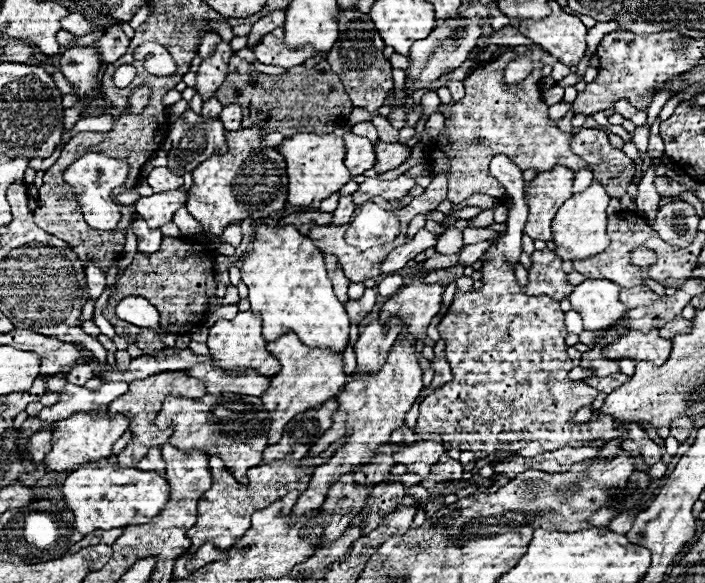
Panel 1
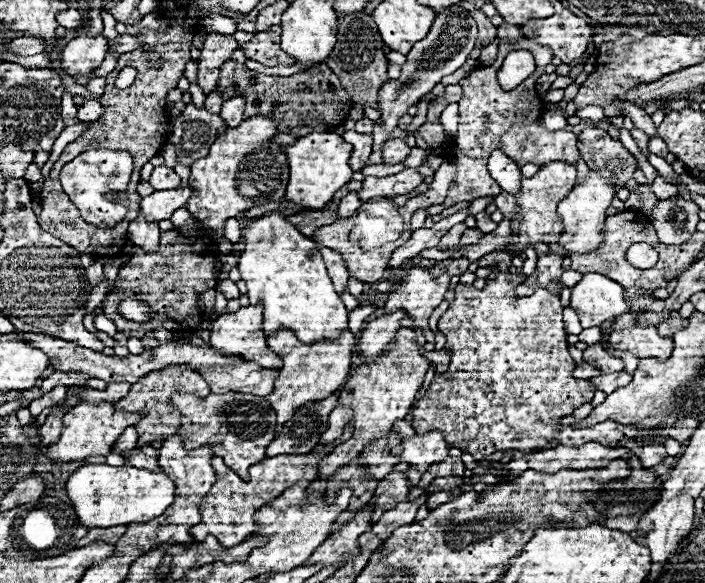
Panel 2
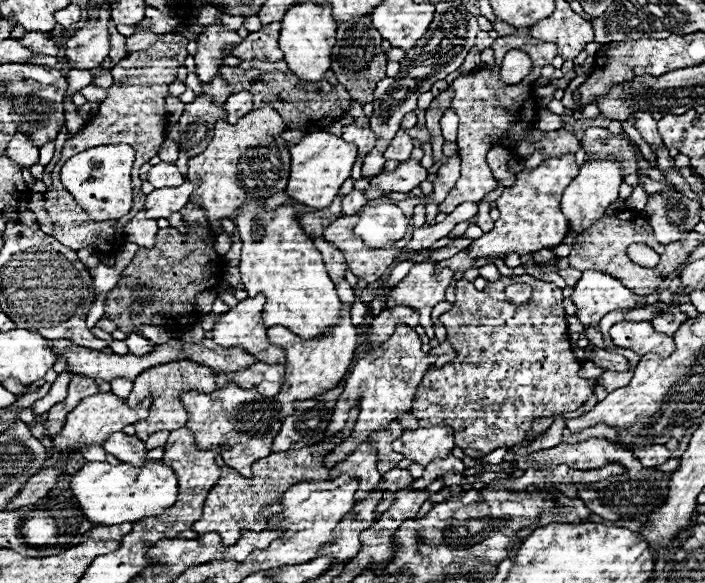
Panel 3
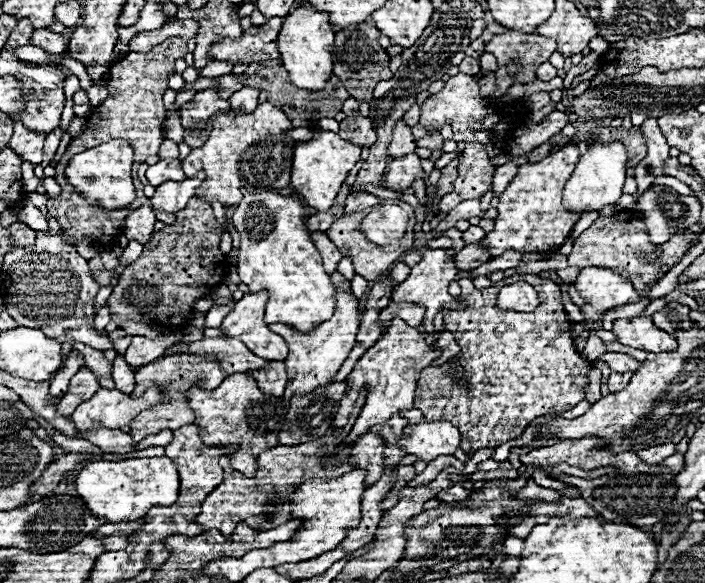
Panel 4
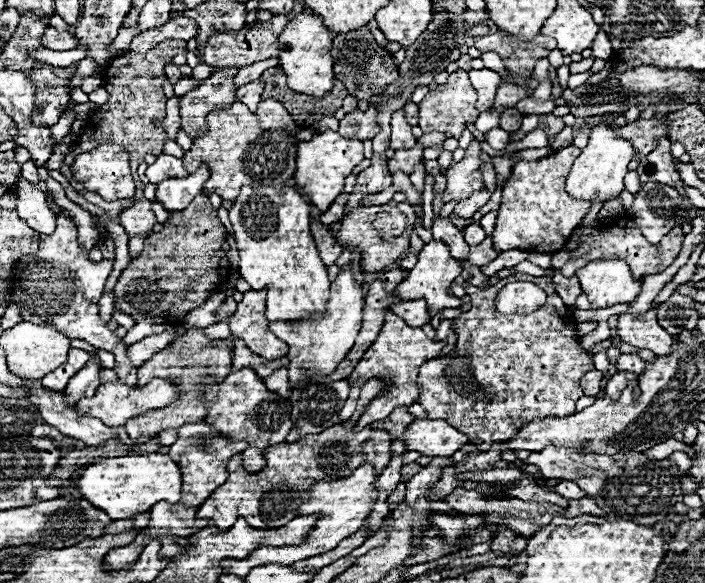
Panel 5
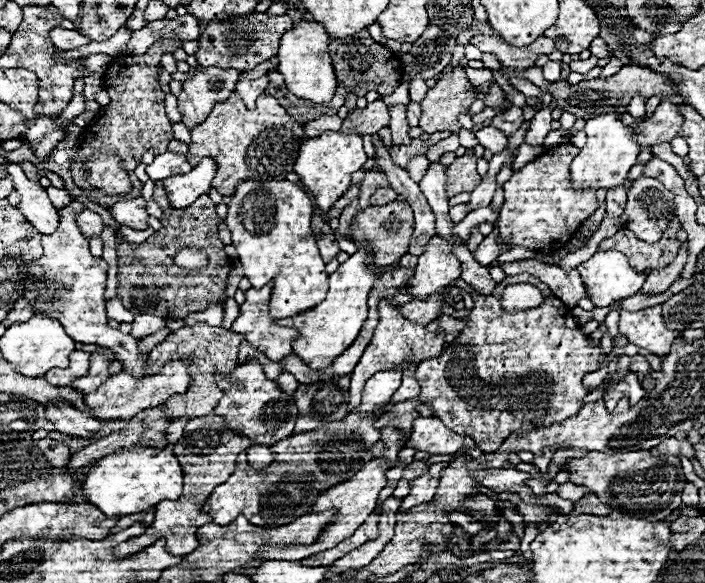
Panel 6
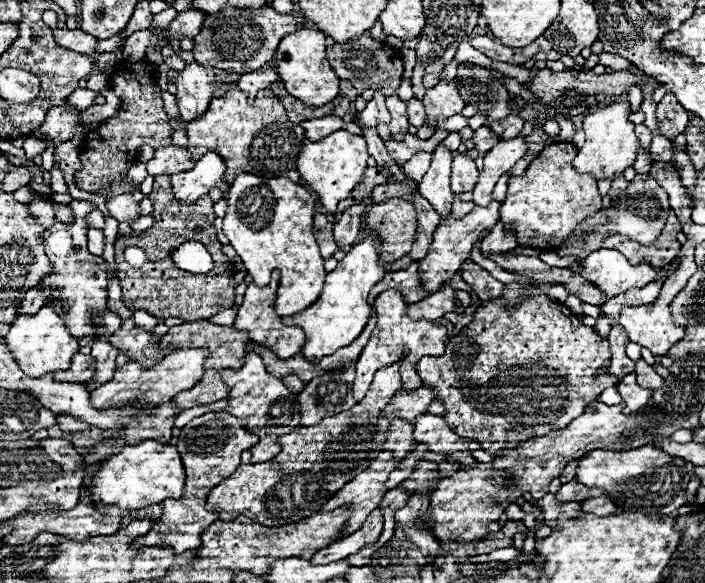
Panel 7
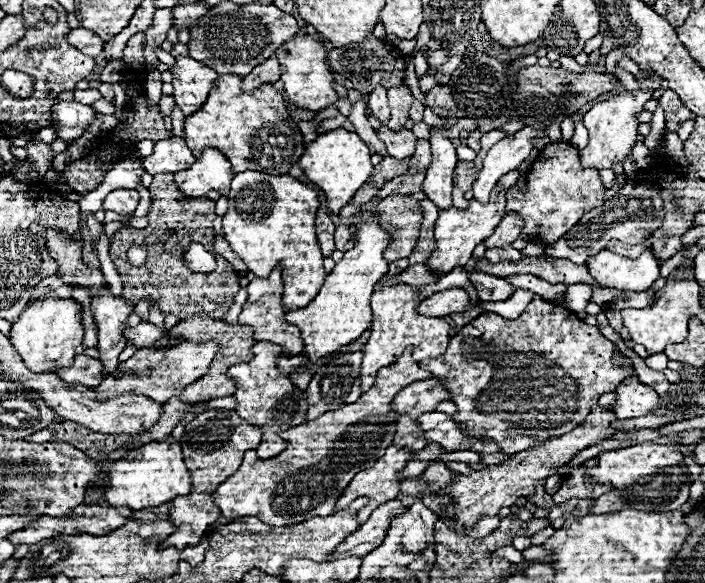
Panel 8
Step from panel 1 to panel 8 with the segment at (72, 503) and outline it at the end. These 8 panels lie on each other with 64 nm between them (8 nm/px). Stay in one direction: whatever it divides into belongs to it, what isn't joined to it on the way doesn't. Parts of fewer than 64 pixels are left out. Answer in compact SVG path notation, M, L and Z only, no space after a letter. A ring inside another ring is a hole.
M168 436L162 442L148 442L130 450L124 458L110 464L110 486L106 488L106 500L110 506L126 506L142 510L148 506L160 506L176 496L192 492L192 474L184 462L182 446L176 438Z

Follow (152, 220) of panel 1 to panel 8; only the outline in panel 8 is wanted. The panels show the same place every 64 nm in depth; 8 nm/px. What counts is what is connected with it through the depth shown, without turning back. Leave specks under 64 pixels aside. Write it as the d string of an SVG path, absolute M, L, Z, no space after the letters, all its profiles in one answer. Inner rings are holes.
M206 148L188 170L176 172L174 180L186 198L202 198L210 190L218 190L226 196L230 192L232 176L234 172L228 158L216 148Z

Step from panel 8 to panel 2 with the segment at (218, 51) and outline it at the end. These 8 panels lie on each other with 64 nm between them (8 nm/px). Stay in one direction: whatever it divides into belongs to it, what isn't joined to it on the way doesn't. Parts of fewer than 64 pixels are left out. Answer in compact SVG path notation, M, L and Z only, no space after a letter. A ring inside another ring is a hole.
M272 26L266 32L256 32L254 38L242 46L242 50L250 60L262 62L266 66L276 64L292 66L292 58L280 48L280 26Z

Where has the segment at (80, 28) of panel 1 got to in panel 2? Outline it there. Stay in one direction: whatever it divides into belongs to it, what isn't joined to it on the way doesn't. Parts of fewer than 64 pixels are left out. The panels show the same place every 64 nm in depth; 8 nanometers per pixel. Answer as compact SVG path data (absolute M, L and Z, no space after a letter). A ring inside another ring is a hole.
M68 8L68 10L62 10L62 12L58 12L56 14L56 20L58 20L58 24L60 26L64 26L64 28L80 28L82 26L82 16L80 16L80 12L76 10L76 8Z

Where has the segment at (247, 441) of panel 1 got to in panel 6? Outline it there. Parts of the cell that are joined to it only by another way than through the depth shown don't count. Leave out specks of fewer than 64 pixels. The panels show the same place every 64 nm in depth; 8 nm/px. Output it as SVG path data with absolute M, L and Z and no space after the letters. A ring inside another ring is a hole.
M248 360L240 364L234 372L220 376L220 388L224 388L224 396L214 408L214 414L224 416L228 420L228 428L240 432L244 436L252 436L252 448L246 450L248 464L252 468L268 466L274 458L270 446L282 438L288 438L294 432L294 424L298 418L298 408L290 394L282 392L274 380L268 380L262 372L258 360Z

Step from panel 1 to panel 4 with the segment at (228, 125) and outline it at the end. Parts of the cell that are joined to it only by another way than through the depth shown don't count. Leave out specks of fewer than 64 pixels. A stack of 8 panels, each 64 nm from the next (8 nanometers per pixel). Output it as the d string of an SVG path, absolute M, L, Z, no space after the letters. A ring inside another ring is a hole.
M244 86L242 90L238 90L238 92L234 92L234 94L230 96L230 104L232 104L232 108L236 108L236 110L252 112L252 110L256 110L256 106L258 106L258 94L260 94L258 88Z

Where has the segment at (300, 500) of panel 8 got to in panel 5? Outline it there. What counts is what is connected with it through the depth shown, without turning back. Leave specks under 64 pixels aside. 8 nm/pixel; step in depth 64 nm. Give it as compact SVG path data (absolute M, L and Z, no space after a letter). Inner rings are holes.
M382 378L368 380L362 386L362 394L358 398L356 412L352 414L350 420L334 424L320 434L308 434L296 442L282 442L282 444L266 448L264 450L266 468L256 474L246 472L234 460L228 480L222 486L218 486L212 492L212 496L200 506L198 518L208 518L210 524L218 526L218 528L230 528L238 516L244 516L248 520L248 524L254 528L278 528L278 526L288 524L290 518L256 518L256 506L266 506L266 502L272 504L274 502L272 498L278 494L284 494L288 500L288 494L294 490L308 490L318 480L340 480L344 476L350 476L356 468L360 468L360 464L364 464L364 454L360 448L362 448L362 442L366 442L370 438L372 428L366 426L360 432L356 432L354 428L356 428L358 418L366 410L366 406L374 398L382 396L384 390L388 390L386 380L382 380ZM266 498L270 498L270 500L266 500Z

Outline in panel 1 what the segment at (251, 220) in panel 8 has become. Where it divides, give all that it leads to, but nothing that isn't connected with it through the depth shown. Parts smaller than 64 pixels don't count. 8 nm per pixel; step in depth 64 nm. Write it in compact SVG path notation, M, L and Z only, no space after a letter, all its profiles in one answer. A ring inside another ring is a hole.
M262 222L256 228L240 270L242 282L250 290L248 300L252 310L262 314L266 340L294 332L308 346L332 350L344 350L348 346L350 318L344 304L334 296L324 256L314 242L302 236L292 224L278 226L278 222Z

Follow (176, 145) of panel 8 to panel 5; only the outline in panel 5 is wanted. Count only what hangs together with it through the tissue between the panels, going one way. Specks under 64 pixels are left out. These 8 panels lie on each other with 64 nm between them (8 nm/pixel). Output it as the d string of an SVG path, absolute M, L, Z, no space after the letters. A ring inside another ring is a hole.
M168 154L156 156L156 162L146 168L146 176L152 184L158 184L160 180L166 180L168 176L186 176L186 168L182 164L182 158L174 158Z

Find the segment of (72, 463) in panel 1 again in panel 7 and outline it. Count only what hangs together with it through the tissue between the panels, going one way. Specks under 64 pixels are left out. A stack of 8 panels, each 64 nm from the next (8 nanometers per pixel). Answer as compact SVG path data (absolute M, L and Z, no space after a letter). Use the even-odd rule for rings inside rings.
M180 348L164 356L162 360L158 360L152 368L142 368L140 362L128 362L116 368L112 380L104 382L102 386L90 392L92 404L96 404L96 408L108 408L112 404L124 404L124 402L136 402L136 400L140 402L148 400L148 404L164 404L172 400L178 392L192 388L192 384L196 384L196 380L204 376L206 372L204 360L208 356L210 356L208 348Z

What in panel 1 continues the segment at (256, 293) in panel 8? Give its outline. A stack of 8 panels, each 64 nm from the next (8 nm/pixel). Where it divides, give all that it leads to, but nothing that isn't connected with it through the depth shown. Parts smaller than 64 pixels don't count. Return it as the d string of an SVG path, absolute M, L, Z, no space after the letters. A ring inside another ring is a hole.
M252 310L238 312L232 320L218 320L208 334L208 348L210 356L214 360L214 366L224 370L244 370L252 368L254 372L264 372L268 376L274 376L280 370L280 362L266 350L266 340L262 338L262 318L254 314Z

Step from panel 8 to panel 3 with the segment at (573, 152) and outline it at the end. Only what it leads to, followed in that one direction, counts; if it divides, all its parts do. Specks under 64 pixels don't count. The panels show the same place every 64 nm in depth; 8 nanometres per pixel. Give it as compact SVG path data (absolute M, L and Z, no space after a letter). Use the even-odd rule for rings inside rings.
M564 154L560 158L548 158L538 168L522 170L516 176L516 184L506 188L502 196L496 200L496 208L500 210L500 218L494 224L494 230L474 240L468 250L472 256L506 256L510 252L528 254L542 248L554 248L562 244L568 234L568 220L560 212L560 194L579 172L574 154Z

